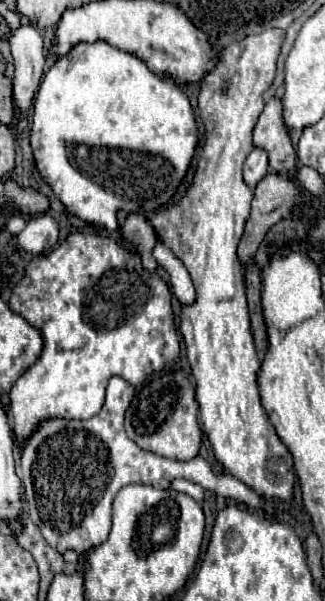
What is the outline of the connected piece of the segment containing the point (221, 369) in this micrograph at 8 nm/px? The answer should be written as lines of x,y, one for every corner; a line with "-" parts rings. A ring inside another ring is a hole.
264,30
260,34
250,34
236,44
228,44
222,50
222,56
216,68
206,76
198,96
198,112
204,126
204,148
198,160
194,180
186,194
176,202
176,206
166,206
148,216
148,222
154,226
158,240
168,246
178,260
186,266
194,288
196,300
192,304
182,304
180,310
180,332
186,342
188,362
192,366
192,376
196,382
196,398
200,404
200,422
202,428
214,448
214,456
230,472
234,478
248,484
262,496
290,500
294,490
294,466
288,448
280,442
266,410
260,404
256,372
260,368
260,360
256,358
250,318
244,294
244,278
242,264
238,260
236,248
240,236
244,234
246,220
250,216
250,200
252,192
242,180
242,164
252,146
252,128
264,108
262,92
270,88
276,72
276,58
280,54
284,32
282,30

